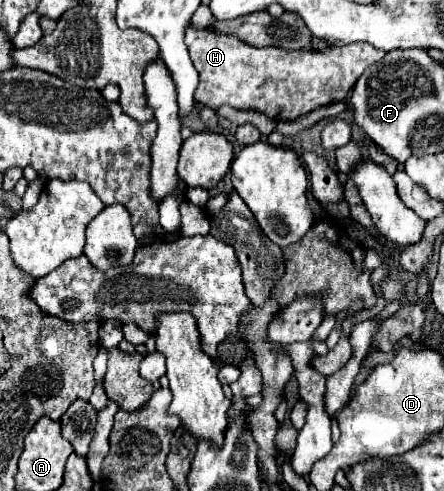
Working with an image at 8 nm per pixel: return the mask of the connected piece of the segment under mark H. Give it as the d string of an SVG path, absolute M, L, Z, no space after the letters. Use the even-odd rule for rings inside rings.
M191 23L185 29L185 43L199 71L199 85L195 89L197 103L211 109L219 109L221 105L253 109L277 121L291 121L317 107L343 101L357 77L385 55L385 51L369 43L349 43L327 51L259 49L243 43L235 35L225 35L213 27L195 29Z

